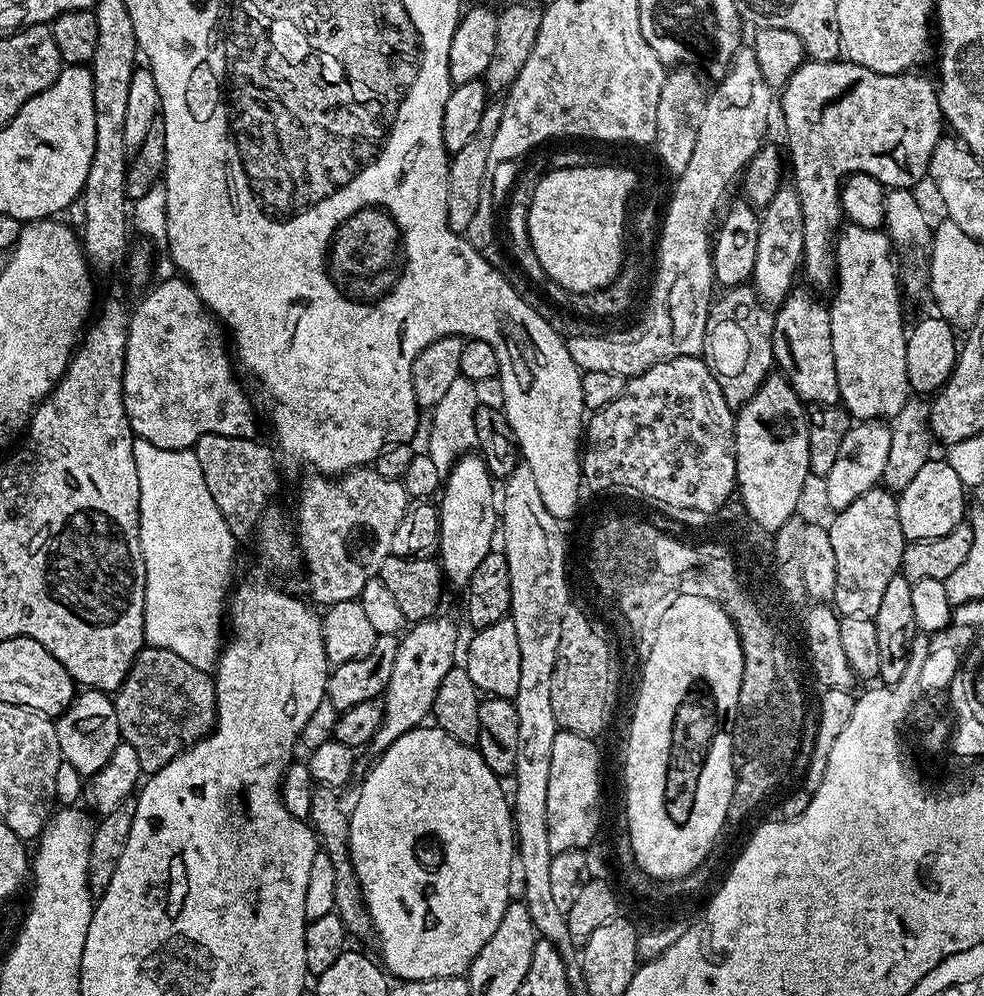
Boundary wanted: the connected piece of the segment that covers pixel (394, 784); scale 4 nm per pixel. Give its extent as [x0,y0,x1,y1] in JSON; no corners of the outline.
[346,722,516,980]

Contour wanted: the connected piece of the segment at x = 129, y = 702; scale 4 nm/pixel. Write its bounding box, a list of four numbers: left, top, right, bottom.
[113,645,216,776]

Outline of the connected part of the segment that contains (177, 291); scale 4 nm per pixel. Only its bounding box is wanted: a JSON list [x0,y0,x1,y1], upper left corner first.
[124,280,256,450]

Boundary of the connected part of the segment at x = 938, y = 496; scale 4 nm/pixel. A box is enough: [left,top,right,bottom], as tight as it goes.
[898,458,968,541]

